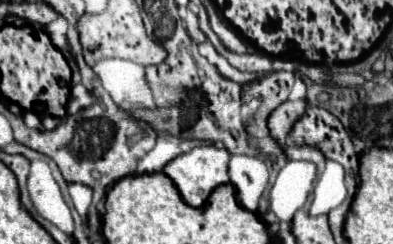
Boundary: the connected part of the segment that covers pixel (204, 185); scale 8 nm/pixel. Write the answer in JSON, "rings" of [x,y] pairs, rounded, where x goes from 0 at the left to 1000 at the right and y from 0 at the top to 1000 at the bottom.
{"rings":[[[509,594],[509,602],[494,602],[489,619],[438,652],[417,684],[417,717],[427,717],[438,734],[438,750],[458,783],[463,816],[483,848],[509,848],[555,758],[570,758],[585,742],[580,734],[580,652],[585,652],[585,627],[575,611],[550,611],[539,594]]]}

